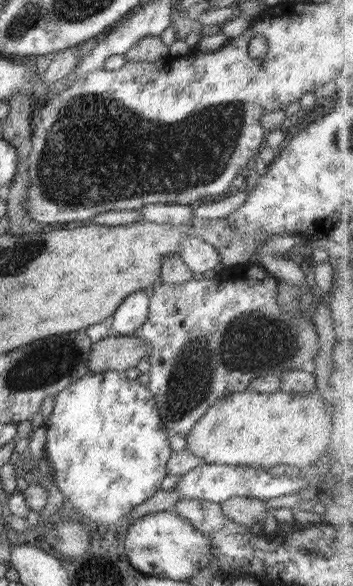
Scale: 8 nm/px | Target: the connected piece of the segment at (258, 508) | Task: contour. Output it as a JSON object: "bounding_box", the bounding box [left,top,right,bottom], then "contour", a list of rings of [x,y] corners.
{"bounding_box":[220,496,269,529],"contour":[[[253,496],[227,499],[220,506],[227,518],[249,529],[255,523],[261,525],[269,510],[264,501],[255,499]]]}

